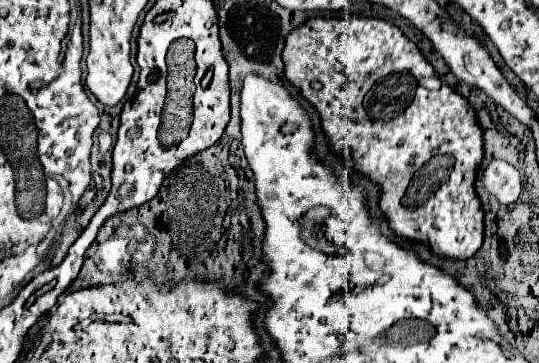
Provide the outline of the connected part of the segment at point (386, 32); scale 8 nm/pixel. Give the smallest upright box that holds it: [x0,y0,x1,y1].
[283,16,483,258]

